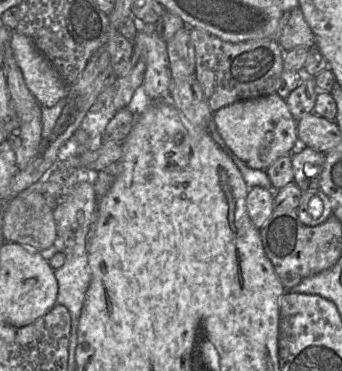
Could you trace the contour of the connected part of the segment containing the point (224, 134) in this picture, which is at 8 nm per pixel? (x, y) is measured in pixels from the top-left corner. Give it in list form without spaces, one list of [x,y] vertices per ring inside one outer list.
[[[277,93],[242,100],[213,113],[216,128],[225,144],[245,165],[266,170],[281,156],[291,155],[297,137],[297,120]]]

